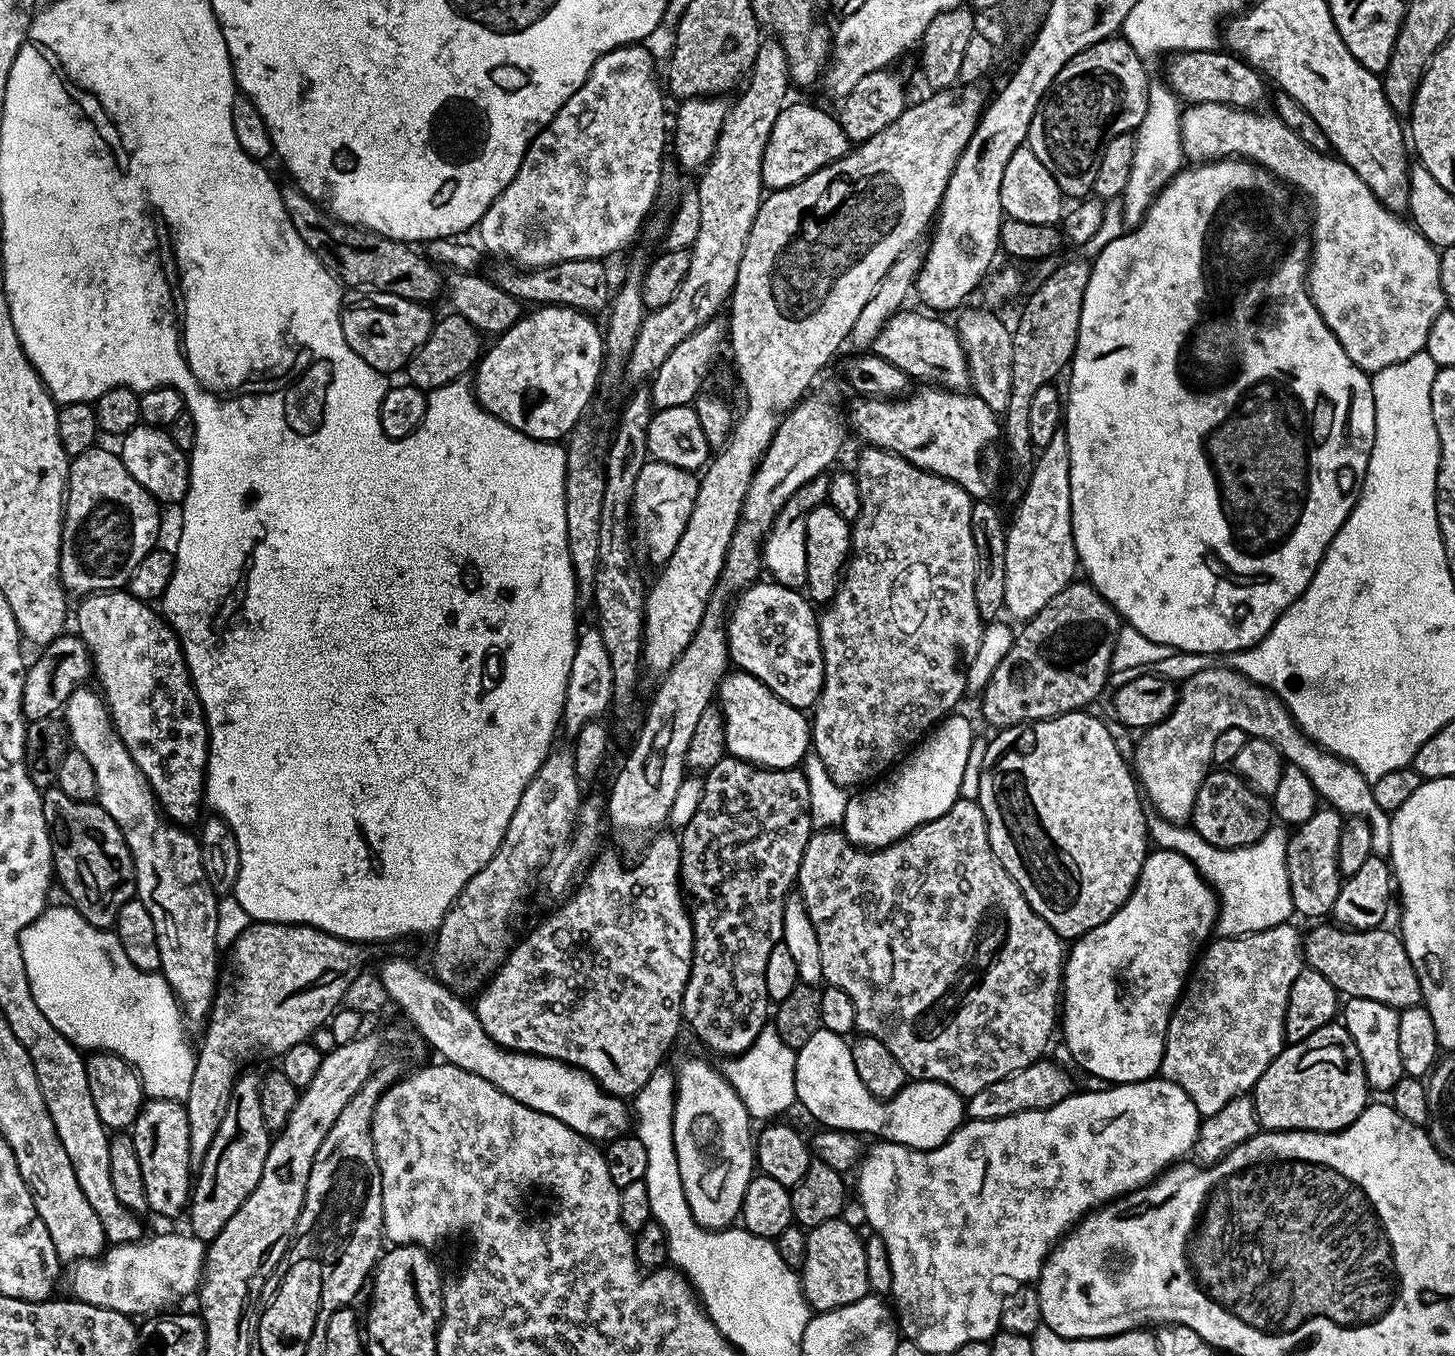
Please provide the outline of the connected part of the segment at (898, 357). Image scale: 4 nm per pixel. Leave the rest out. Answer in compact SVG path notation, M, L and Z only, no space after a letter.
M908 311L895 312L884 323L882 330L876 335L874 351L886 358L886 362L894 362L894 366L898 366L898 370L902 370L913 381L920 380L916 382L927 382L949 390L967 389L970 384L967 354L957 329L944 321L947 319L937 318L923 311Z

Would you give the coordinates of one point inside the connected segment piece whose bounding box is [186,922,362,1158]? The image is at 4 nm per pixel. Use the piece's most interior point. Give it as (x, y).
(287, 979)

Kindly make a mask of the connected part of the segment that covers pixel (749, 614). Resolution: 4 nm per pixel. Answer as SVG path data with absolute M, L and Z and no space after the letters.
M775 582L749 584L735 597L726 616L728 654L739 671L748 672L782 702L801 710L815 705L824 685L824 655L818 612L803 591Z

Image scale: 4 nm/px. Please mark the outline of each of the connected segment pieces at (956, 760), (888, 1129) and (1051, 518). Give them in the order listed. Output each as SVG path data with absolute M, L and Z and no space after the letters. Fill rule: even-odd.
M956 715L945 716L907 753L903 763L893 767L887 775L848 796L842 831L851 844L864 850L886 848L926 821L938 818L961 799L960 787L974 731L966 717Z
M817 1027L809 1035L808 1039L799 1045L796 1052L796 1099L799 1107L804 1107L812 1116L817 1116L821 1120L821 1125L829 1129L843 1129L844 1116L848 1120L853 1120L856 1124L868 1124L872 1132L881 1132L883 1139L888 1142L895 1141L897 1144L905 1144L907 1148L917 1150L927 1150L936 1148L939 1144L945 1144L952 1135L960 1128L966 1120L966 1100L959 1092L953 1090L949 1084L942 1084L939 1080L917 1080L913 1079L905 1087L904 1091L887 1101L886 1107L877 1101L866 1090L866 1086L856 1077L856 1067L852 1061L851 1047L846 1043L845 1037L834 1034L830 1030ZM844 1100L852 1104L844 1112Z
M1061 430L1054 434L1054 438L1050 438L1050 442L1046 442L1044 448L1039 449L1038 455L1035 457L1034 463L1027 473L1028 485L1025 483L1022 488L1022 497L1016 507L1016 517L1010 520L1006 531L1006 598L1004 599L1004 612L1012 615L1019 622L1027 622L1038 614L1038 610L1042 610L1046 606L1046 602L1050 602L1050 598L1054 598L1054 594L1058 594L1068 584L1073 583L1075 572L1078 572L1078 561L1076 558L1076 547L1074 546L1074 534L1072 533L1072 507L1070 506L1070 446L1066 434Z

